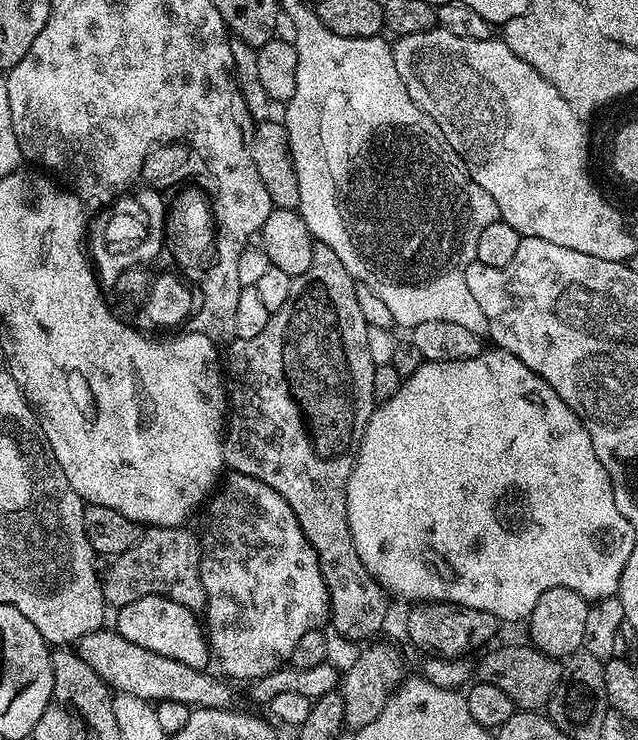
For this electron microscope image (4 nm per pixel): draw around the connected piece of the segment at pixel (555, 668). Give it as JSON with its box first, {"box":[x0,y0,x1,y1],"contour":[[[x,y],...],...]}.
{"box":[478,644,565,712],"contour":[[[508,644],[505,648],[496,647],[489,647],[483,653],[485,656],[480,660],[480,668],[478,664],[479,682],[490,682],[490,686],[498,686],[498,690],[502,690],[516,703],[517,709],[529,712],[547,709],[561,687],[565,665],[557,657],[538,651],[535,646],[523,648],[520,644]]]}

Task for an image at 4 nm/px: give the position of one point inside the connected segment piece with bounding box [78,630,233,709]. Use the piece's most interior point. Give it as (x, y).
(124, 667)

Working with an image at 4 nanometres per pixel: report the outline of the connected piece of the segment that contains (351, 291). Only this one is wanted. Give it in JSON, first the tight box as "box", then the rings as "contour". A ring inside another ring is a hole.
{"box":[224,242,389,641],"contour":[[[316,242],[312,246],[312,257],[310,258],[310,270],[306,274],[292,277],[290,286],[290,298],[282,306],[282,310],[271,313],[268,318],[266,330],[258,334],[258,338],[249,340],[233,339],[227,345],[226,351],[226,380],[230,385],[230,411],[226,416],[226,435],[224,438],[224,463],[231,471],[238,474],[246,474],[250,478],[258,478],[266,482],[294,510],[294,518],[298,520],[298,526],[306,534],[310,546],[316,551],[316,557],[322,570],[322,578],[326,582],[328,591],[328,611],[330,613],[330,628],[340,636],[348,640],[371,641],[384,628],[384,619],[388,616],[389,593],[384,591],[383,586],[366,570],[362,558],[358,558],[358,550],[354,550],[354,538],[350,534],[350,522],[346,510],[346,485],[352,473],[352,467],[356,464],[356,455],[360,449],[360,440],[368,425],[368,419],[372,417],[372,409],[377,407],[378,402],[374,398],[374,370],[376,364],[370,360],[369,347],[366,344],[368,324],[362,318],[362,310],[358,306],[358,294],[356,293],[356,281],[352,279],[346,266],[338,259],[338,254],[330,250],[330,246]]]}

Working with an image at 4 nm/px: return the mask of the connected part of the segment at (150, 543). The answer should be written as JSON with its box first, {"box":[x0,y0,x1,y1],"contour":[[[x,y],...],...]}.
{"box":[100,526,206,613],"contour":[[[188,526],[148,528],[141,535],[140,541],[134,546],[130,546],[130,550],[111,557],[105,563],[108,564],[105,568],[103,565],[100,585],[104,591],[104,599],[111,607],[113,604],[113,609],[119,610],[138,598],[165,596],[168,600],[173,600],[182,606],[186,606],[191,612],[199,613],[206,605],[206,594],[200,577],[200,558],[200,536],[197,533],[192,533]]]}

